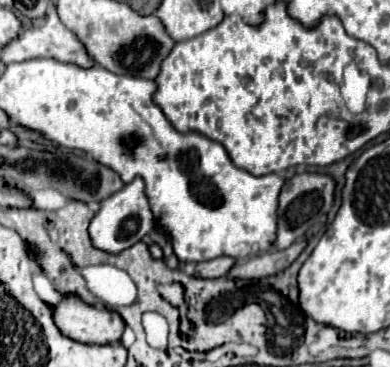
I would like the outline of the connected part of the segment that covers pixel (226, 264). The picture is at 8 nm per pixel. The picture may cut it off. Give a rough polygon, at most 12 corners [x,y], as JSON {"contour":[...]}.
{"contour":[[213,258],[195,266],[197,278],[227,276],[233,258]]}

